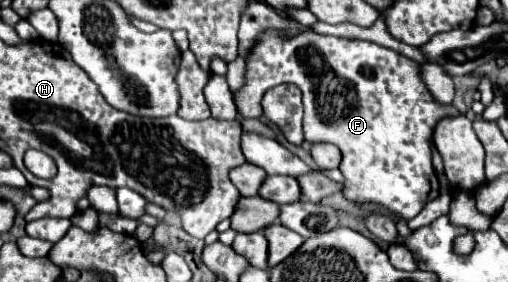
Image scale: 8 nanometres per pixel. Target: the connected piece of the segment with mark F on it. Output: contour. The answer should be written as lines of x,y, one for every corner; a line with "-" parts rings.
280,29
262,31
258,43
246,57
246,83
232,95
242,119
262,117
262,93
280,85
292,83
302,91
304,103
304,139
310,143
332,143
342,151
340,171
344,175
344,197
352,203
374,203
390,209
400,219
414,219
430,199
438,197
438,179
430,163
430,137
440,117
458,115
450,105
444,107
432,99
428,89
420,81
418,63
412,59
380,47
370,41
352,41
330,35
318,35
312,29
304,29
300,35
284,35

